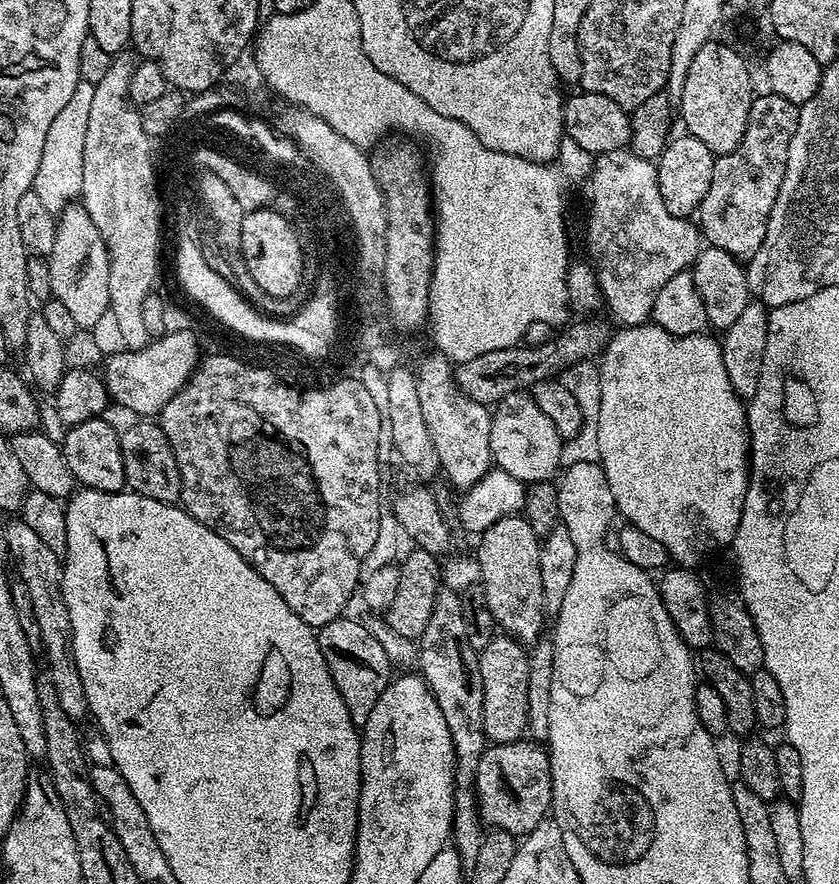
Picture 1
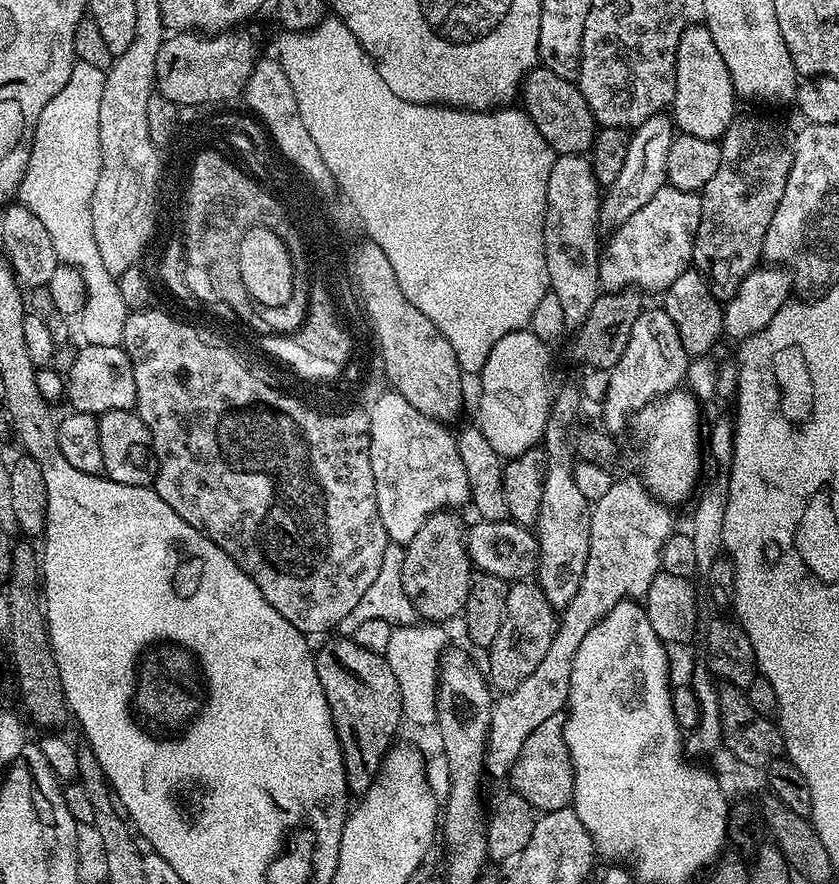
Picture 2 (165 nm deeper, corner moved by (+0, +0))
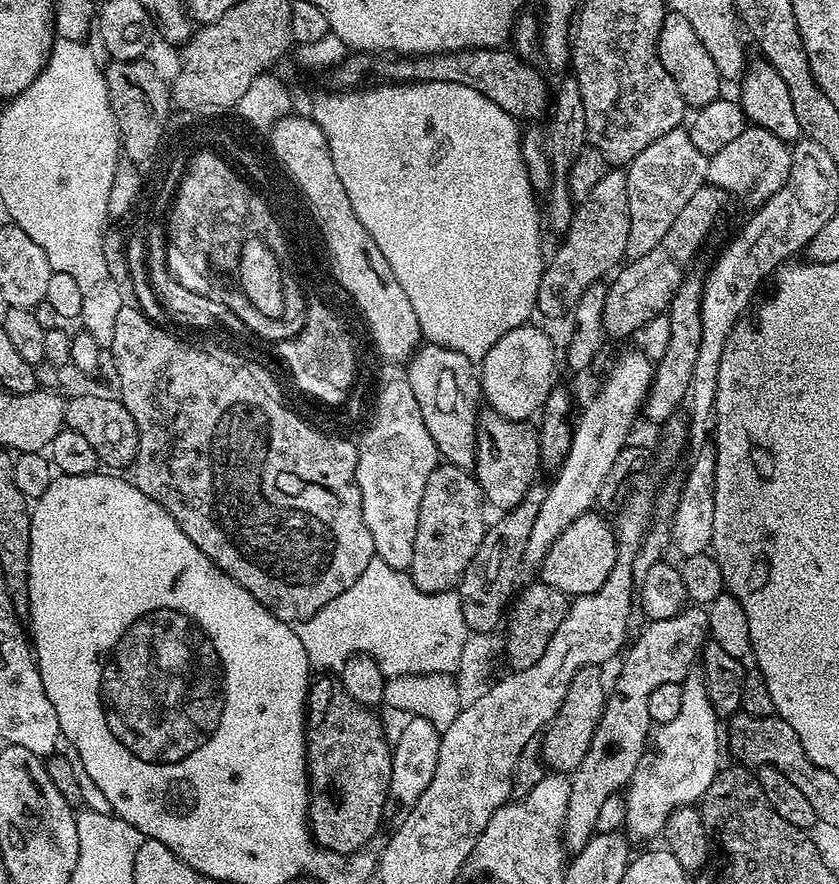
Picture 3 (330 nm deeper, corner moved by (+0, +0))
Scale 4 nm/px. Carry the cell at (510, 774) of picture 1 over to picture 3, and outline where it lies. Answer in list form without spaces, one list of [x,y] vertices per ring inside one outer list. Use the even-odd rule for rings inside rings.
[[[601,665],[582,666],[574,678],[570,678],[570,690],[566,690],[566,698],[562,698],[562,706],[558,714],[548,723],[542,733],[541,754],[545,765],[553,773],[571,774],[586,758],[586,750],[590,750],[590,742],[594,738],[594,730],[598,730],[598,722],[604,717],[606,691],[604,692],[604,676]]]

